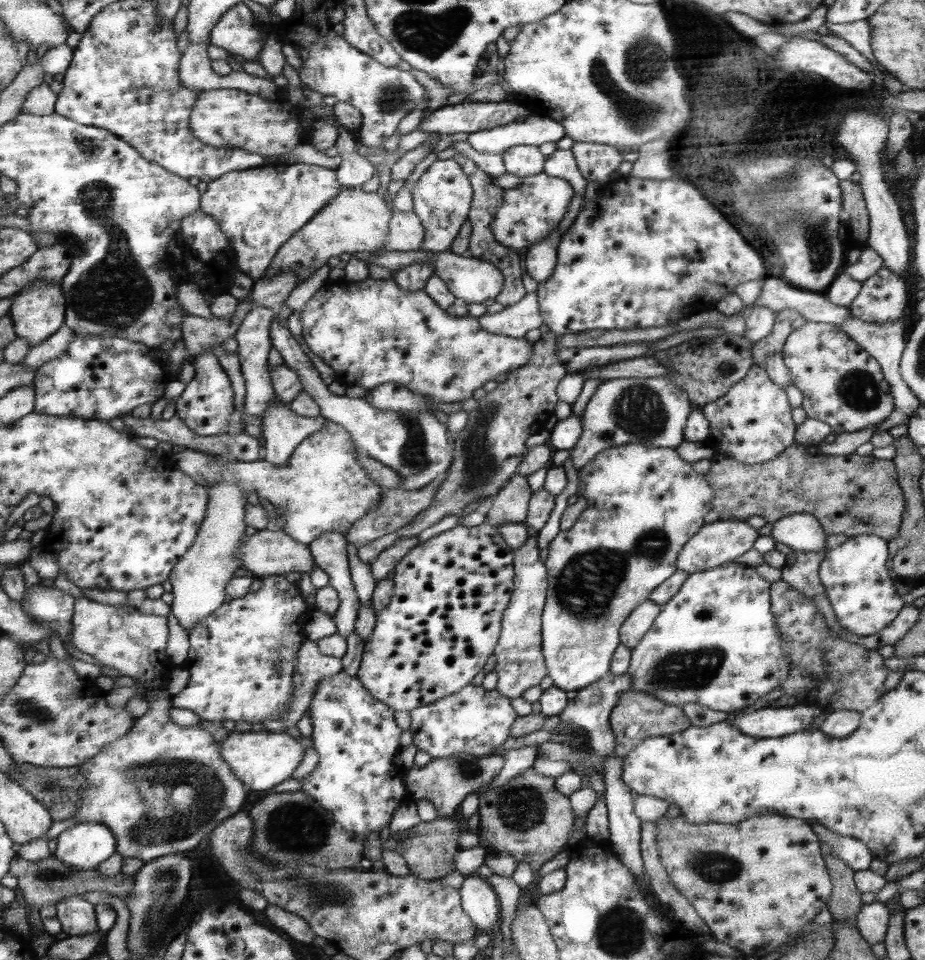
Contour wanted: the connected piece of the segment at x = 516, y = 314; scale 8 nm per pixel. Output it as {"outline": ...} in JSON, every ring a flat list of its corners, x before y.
{"outline":[[534,292,525,294,519,303,504,307,495,314,483,313,476,318,481,329,487,333,524,338,525,334,542,324,539,315,538,300]]}

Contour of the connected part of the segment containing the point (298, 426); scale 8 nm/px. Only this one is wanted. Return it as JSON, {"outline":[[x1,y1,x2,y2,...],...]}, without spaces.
{"outline":[[275,398,261,416,260,429,265,456,263,460,278,465,290,457,291,451,309,434,319,430,323,417,303,418,296,416,288,406]]}

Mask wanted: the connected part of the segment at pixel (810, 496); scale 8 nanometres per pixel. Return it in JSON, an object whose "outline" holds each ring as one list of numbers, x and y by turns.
{"outline":[[797,443,784,448,775,459,755,464,741,463,727,453,714,452,709,459,710,467,703,475,714,488,712,507,719,514,719,520,745,521,750,516,761,516,766,522,773,523,793,513,807,513,817,519,826,535,874,535,887,542,900,532,906,500,892,459,879,460,871,455,855,453,827,456,818,452,817,445]]}

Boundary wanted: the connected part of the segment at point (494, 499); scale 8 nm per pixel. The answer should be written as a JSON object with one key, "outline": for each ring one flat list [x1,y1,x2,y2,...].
{"outline":[[510,476,508,483,491,497,491,507,484,514,487,524,497,528,508,522,523,523,530,494,525,476]]}

